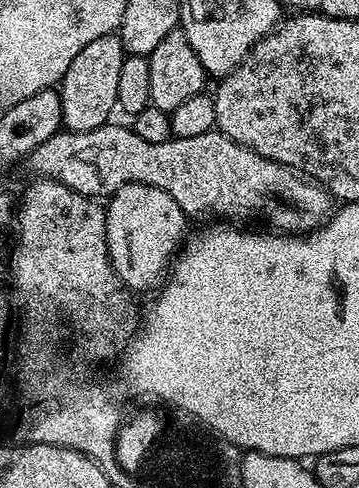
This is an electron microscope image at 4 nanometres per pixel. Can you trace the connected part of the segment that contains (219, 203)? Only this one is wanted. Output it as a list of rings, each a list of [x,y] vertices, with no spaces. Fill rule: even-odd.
[[[106,123],[101,125],[95,131],[79,131],[78,133],[71,133],[68,131],[57,132],[46,142],[41,143],[35,147],[27,156],[27,162],[29,162],[29,169],[34,174],[32,175],[37,179],[48,179],[51,181],[58,181],[63,183],[67,187],[71,187],[77,193],[82,193],[84,197],[91,197],[94,199],[108,198],[115,191],[119,191],[119,187],[124,185],[130,185],[131,183],[143,183],[144,185],[150,185],[151,187],[159,187],[159,191],[167,191],[167,195],[171,195],[171,199],[175,199],[175,203],[179,203],[181,210],[186,213],[190,218],[201,217],[204,213],[214,213],[214,218],[224,219],[229,223],[245,223],[241,221],[258,221],[258,226],[268,227],[270,230],[276,231],[281,235],[304,235],[312,233],[313,230],[318,229],[320,225],[325,224],[329,220],[331,214],[335,209],[334,198],[330,197],[329,193],[321,188],[316,181],[306,179],[302,174],[289,169],[286,165],[280,165],[275,163],[271,159],[267,159],[251,151],[247,147],[243,147],[239,143],[235,143],[227,135],[223,135],[219,131],[210,131],[203,135],[191,135],[190,137],[174,137],[171,136],[169,140],[161,143],[151,143],[146,139],[140,138],[128,124],[125,125],[113,125],[114,123]]]

